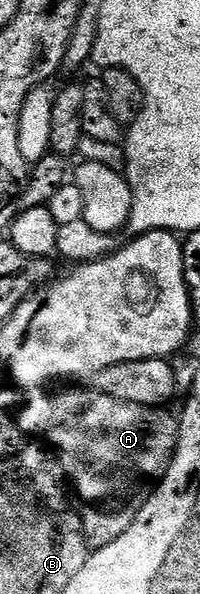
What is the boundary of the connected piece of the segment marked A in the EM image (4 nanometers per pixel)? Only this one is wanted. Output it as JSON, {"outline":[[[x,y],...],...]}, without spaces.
{"outline":[[[90,387],[54,393],[51,397],[34,397],[29,401],[30,398],[17,410],[18,426],[27,435],[45,439],[56,450],[76,502],[78,517],[82,520],[87,545],[96,550],[108,547],[108,543],[116,543],[116,539],[136,523],[144,503],[148,503],[158,484],[166,478],[174,450],[178,448],[179,418],[166,413],[170,411],[165,408],[149,409],[136,403],[124,403],[112,399],[112,395],[96,393]]]}

